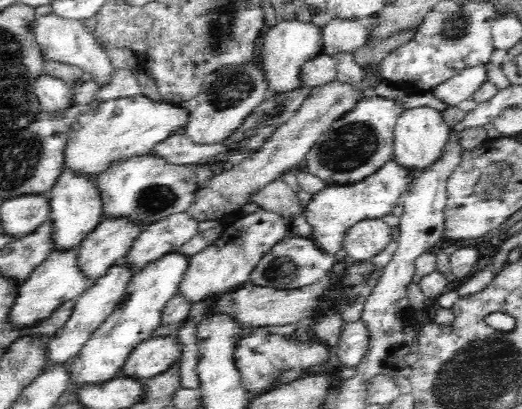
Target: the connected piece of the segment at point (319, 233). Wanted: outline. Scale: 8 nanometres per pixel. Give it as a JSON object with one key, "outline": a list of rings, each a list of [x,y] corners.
{"outline":[[[392,156],[371,174],[357,182],[329,184],[318,190],[306,206],[306,219],[312,226],[311,238],[323,250],[335,254],[341,248],[343,234],[354,224],[369,219],[377,220],[391,214],[412,187],[415,168],[405,166]]]}

